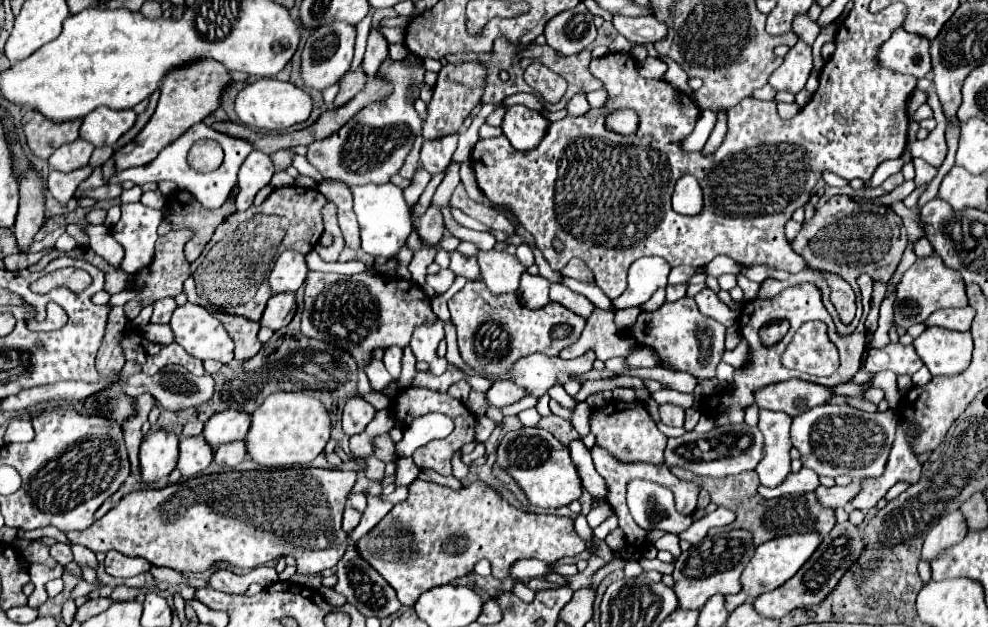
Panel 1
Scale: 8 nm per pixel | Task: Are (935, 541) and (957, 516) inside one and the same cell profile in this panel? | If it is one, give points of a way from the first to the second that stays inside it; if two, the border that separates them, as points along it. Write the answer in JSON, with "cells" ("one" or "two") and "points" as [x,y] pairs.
{"cells":"one","points":[[945,531]]}

